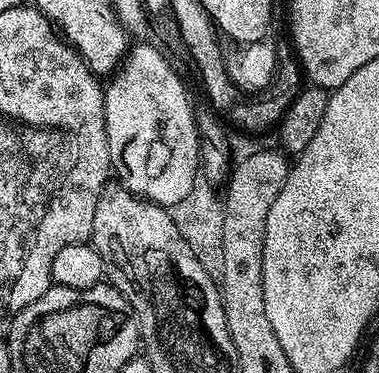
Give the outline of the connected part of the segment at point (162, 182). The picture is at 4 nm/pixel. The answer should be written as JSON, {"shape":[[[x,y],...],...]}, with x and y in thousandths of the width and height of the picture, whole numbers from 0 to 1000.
{"shape":[[[359,113],[340,126],[319,174],[293,196],[274,236],[280,370],[296,450],[314,491],[361,525],[425,552],[459,550],[501,520],[528,450],[528,351],[517,343],[520,303],[507,303],[496,247],[454,172],[391,113]]]}

